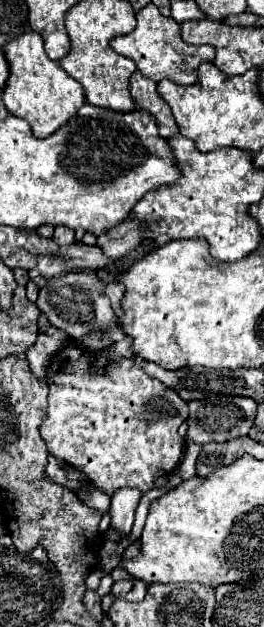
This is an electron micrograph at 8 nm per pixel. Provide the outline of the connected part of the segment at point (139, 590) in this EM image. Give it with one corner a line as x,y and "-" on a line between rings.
133,579
133,589
125,594
119,594
119,596
113,596
114,600
117,598
123,598
131,602
140,602
143,600
146,594
147,584
141,580

